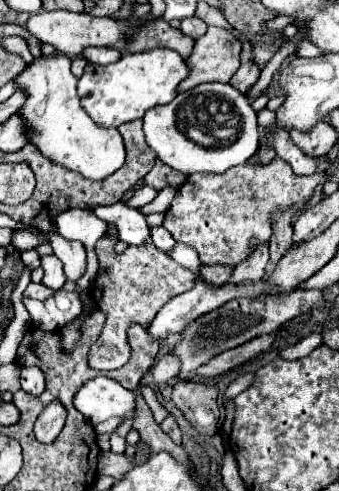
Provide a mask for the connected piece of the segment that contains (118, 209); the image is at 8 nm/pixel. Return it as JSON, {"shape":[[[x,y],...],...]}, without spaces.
{"shape":[[[127,202],[97,206],[93,208],[93,212],[107,224],[113,224],[117,228],[117,234],[121,234],[121,240],[127,244],[139,244],[149,238],[149,226],[145,222],[145,216],[139,208],[127,206]]]}

